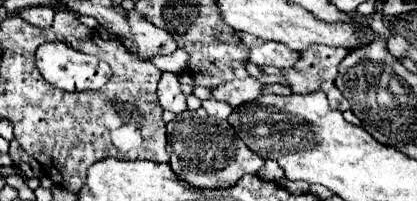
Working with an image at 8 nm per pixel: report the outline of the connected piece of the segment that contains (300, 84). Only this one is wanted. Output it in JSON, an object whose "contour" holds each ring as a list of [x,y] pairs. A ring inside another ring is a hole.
{"contour":[[[310,45],[304,53],[300,53],[298,65],[282,69],[282,77],[286,79],[292,93],[308,93],[308,91],[324,91],[332,109],[346,111],[350,103],[336,89],[336,73],[340,61],[348,55],[348,49],[328,47],[328,45]]]}

